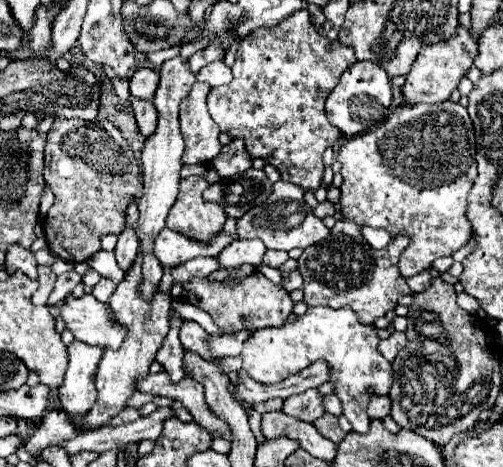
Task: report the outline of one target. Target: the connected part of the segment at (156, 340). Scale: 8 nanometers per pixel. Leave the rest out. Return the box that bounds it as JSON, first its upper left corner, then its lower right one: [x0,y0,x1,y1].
[73,257,173,429]

